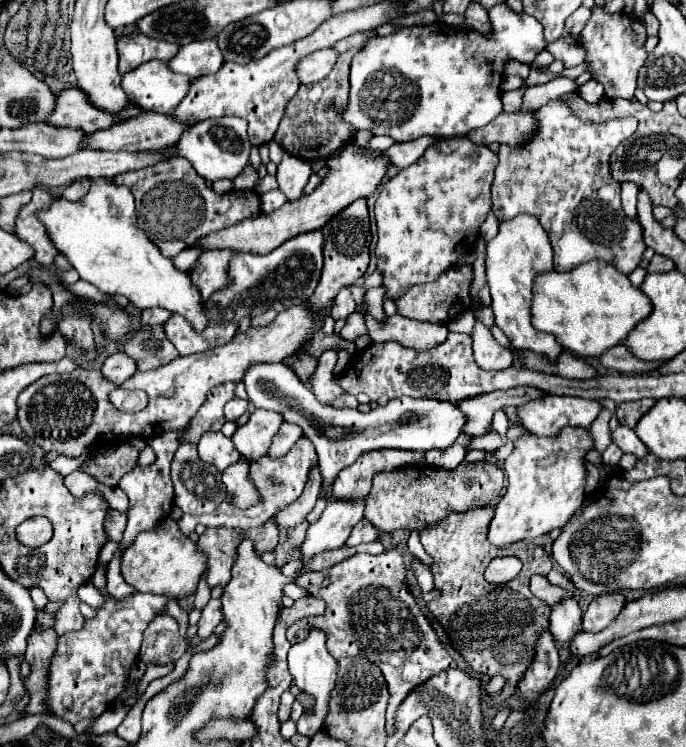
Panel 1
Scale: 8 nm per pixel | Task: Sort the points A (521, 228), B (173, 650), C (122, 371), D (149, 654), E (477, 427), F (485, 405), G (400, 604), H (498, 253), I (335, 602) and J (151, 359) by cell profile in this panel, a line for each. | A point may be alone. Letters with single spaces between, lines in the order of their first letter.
A H
B D
C
E F
G I
J

